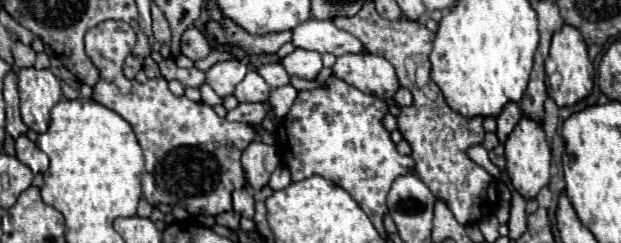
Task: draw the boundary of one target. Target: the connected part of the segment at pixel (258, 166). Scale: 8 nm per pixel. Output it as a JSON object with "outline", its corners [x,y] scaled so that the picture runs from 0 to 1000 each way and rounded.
{"outline":[[[409,576],[390,626],[390,691],[393,691],[396,757],[406,782],[422,782],[432,757],[432,733],[444,700],[448,667],[451,667],[451,650],[448,650],[448,617],[441,601]]]}

